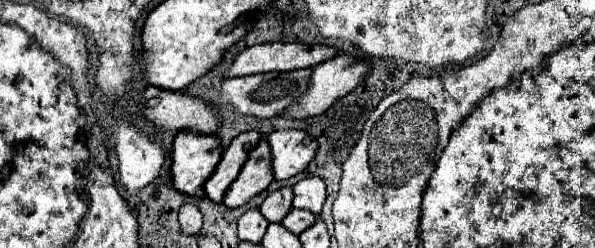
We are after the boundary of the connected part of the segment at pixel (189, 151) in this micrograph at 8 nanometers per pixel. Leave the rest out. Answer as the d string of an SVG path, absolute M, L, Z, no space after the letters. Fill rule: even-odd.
M179 132L173 140L171 178L175 190L187 196L203 196L203 184L221 160L219 138Z

